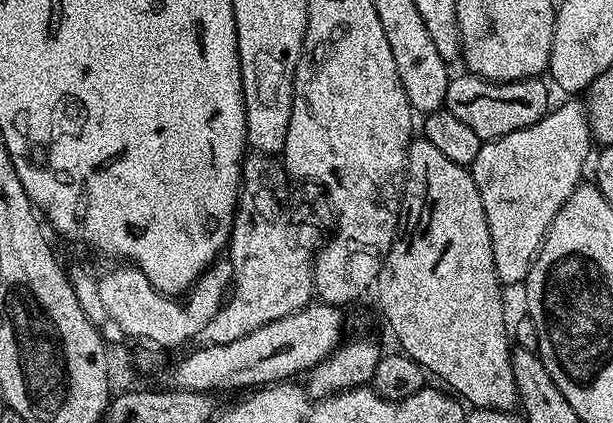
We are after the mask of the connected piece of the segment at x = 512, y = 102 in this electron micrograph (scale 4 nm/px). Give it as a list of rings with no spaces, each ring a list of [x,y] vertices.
[[[453,75],[449,79],[444,108],[450,114],[454,114],[454,118],[466,122],[466,126],[470,126],[470,130],[474,130],[474,134],[478,134],[482,142],[497,140],[514,130],[522,130],[541,120],[550,110],[549,85],[547,83],[544,85],[543,79],[493,82],[484,80],[481,76],[463,75]]]

